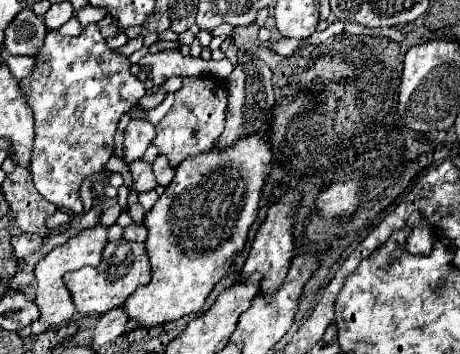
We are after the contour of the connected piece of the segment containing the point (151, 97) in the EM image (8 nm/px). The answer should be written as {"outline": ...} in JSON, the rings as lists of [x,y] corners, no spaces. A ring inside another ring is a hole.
{"outline":[[[164,92],[146,94],[144,98],[140,98],[140,100],[138,100],[138,104],[136,104],[136,106],[138,106],[138,108],[144,108],[144,110],[148,110],[148,108],[156,108],[156,106],[158,106],[158,104],[164,100],[164,96],[166,96]]]}

